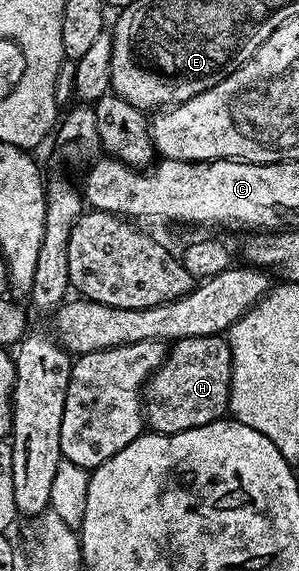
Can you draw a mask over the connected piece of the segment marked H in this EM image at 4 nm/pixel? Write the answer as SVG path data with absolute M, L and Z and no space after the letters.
M222 337L181 338L170 347L165 361L146 383L141 395L145 407L145 422L156 434L176 434L189 428L204 426L224 417L231 396L231 347Z

